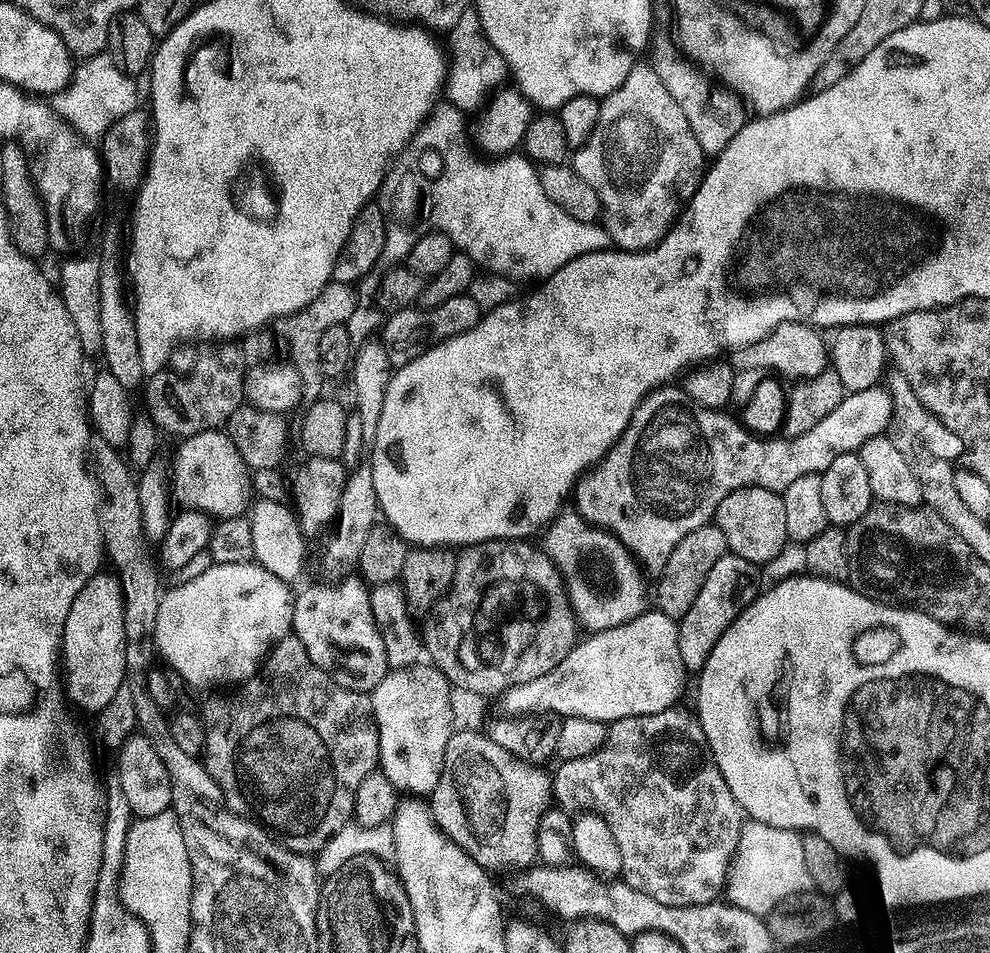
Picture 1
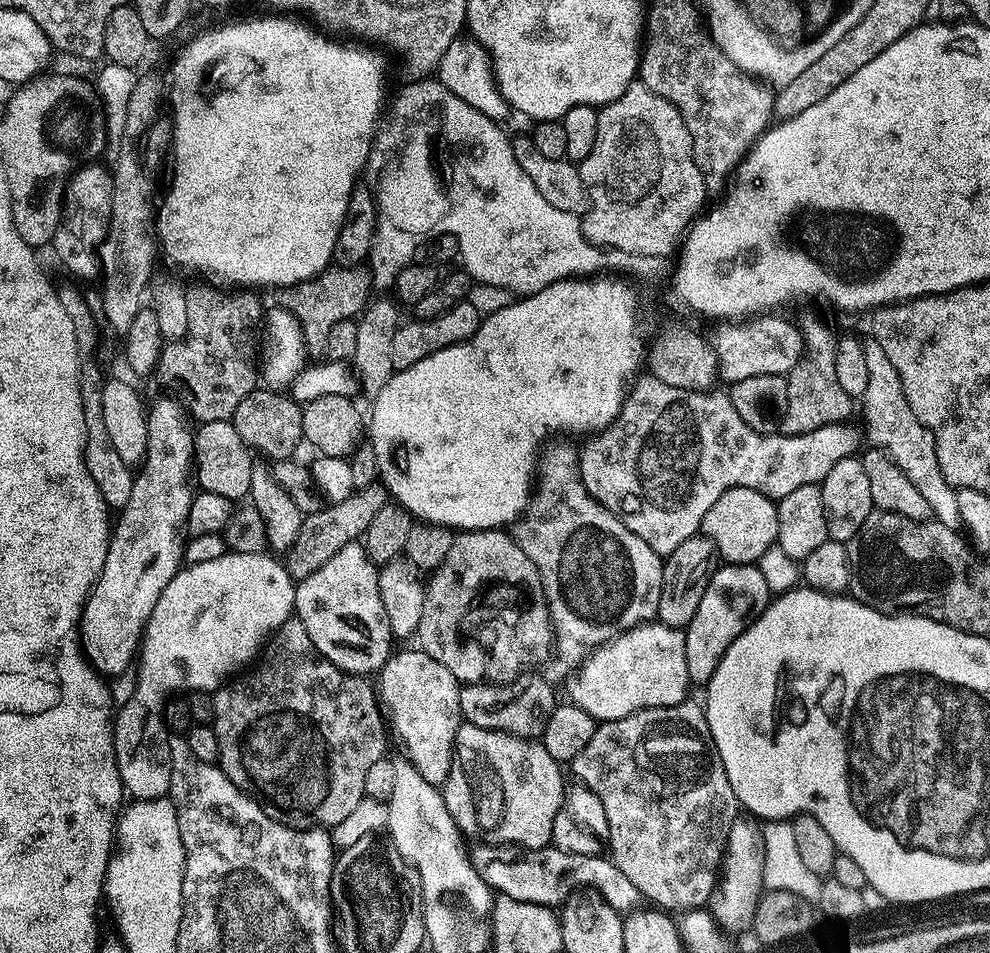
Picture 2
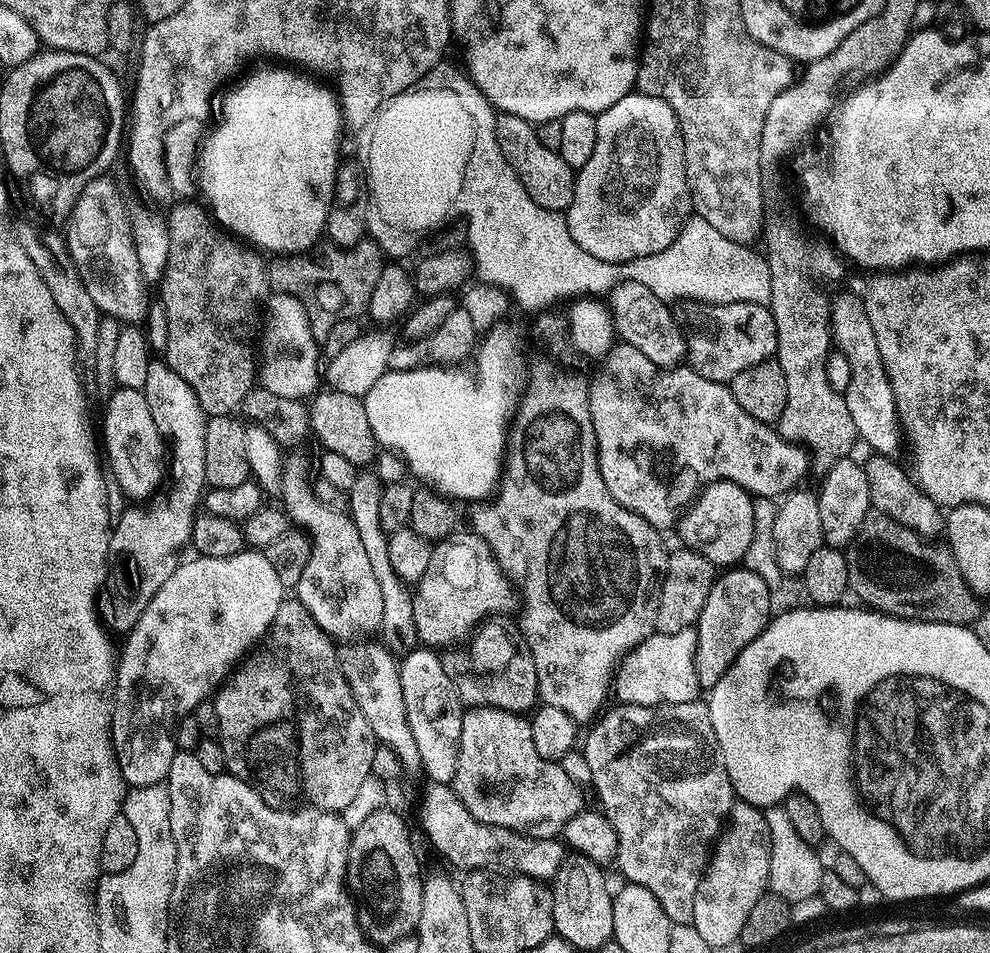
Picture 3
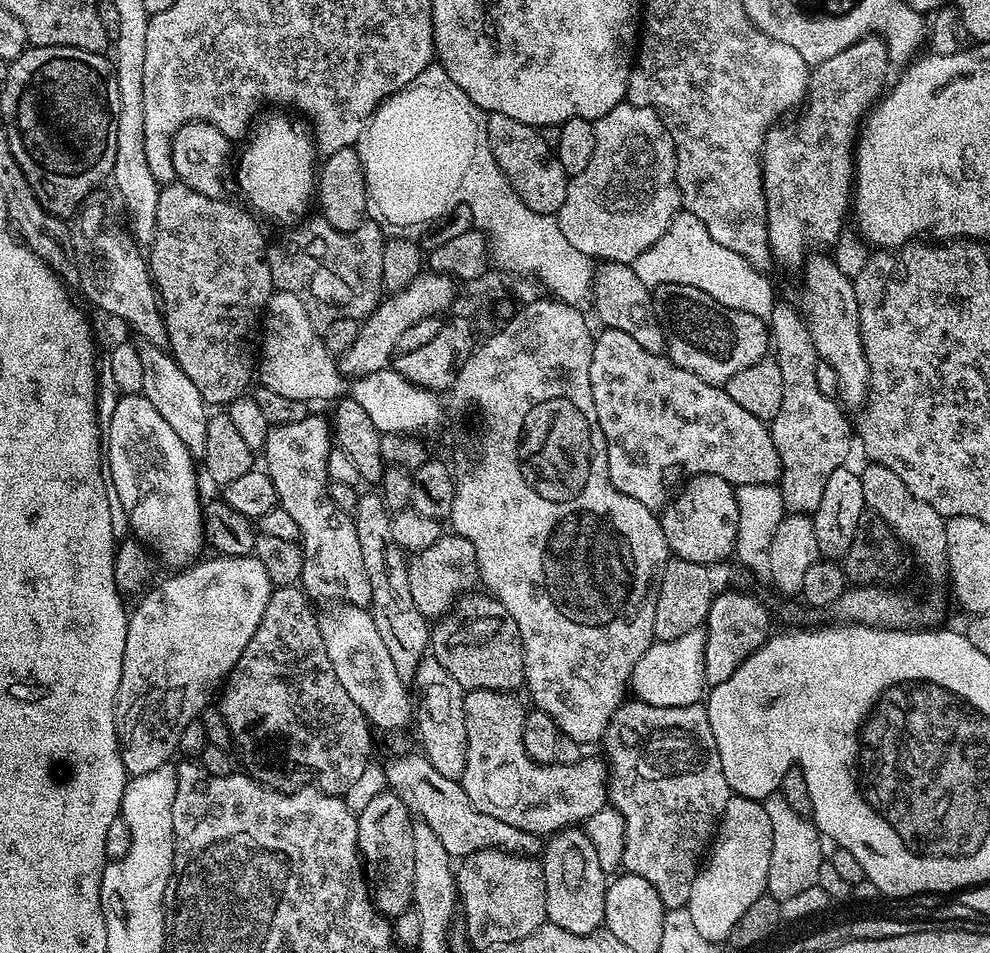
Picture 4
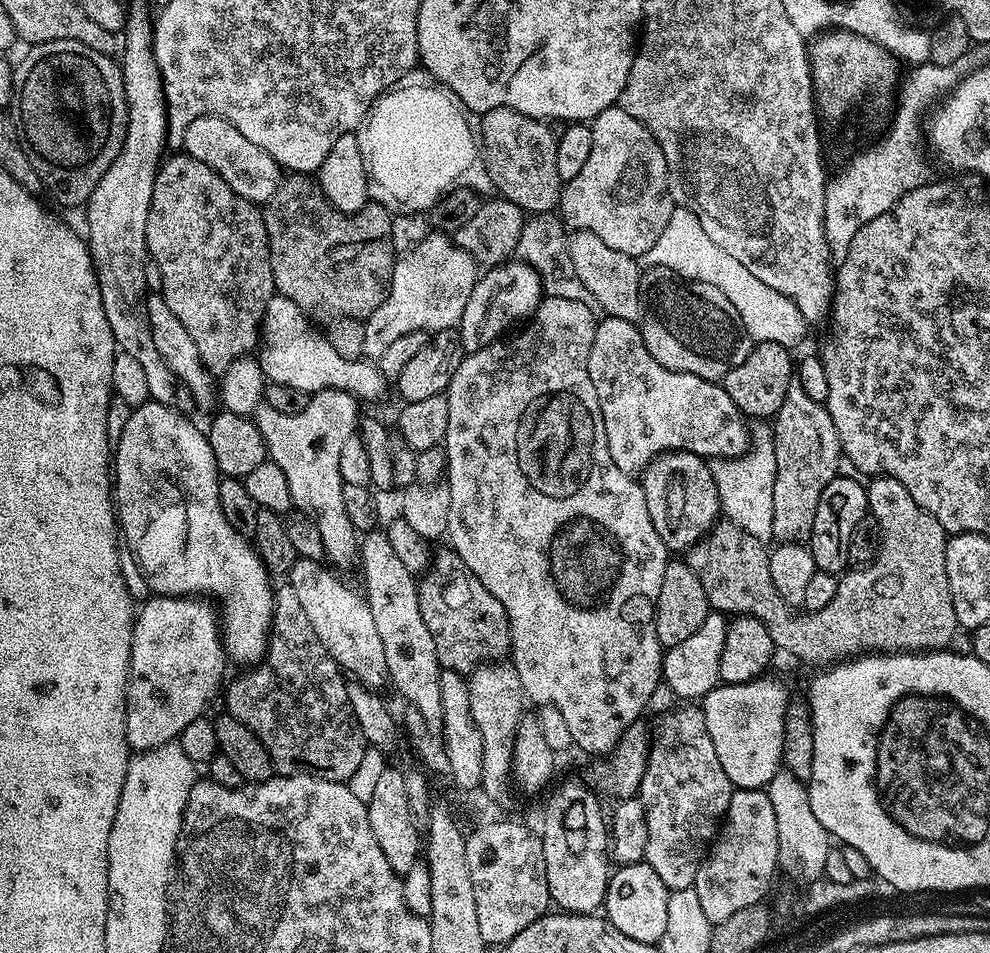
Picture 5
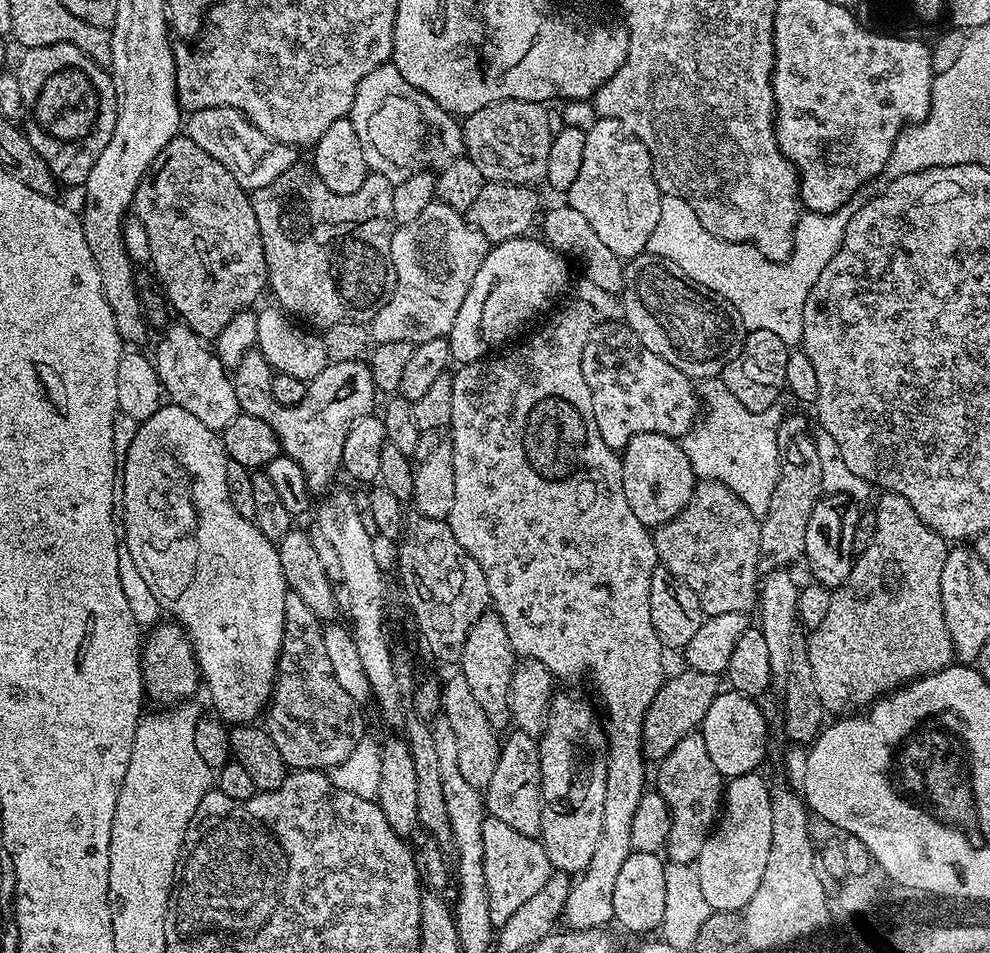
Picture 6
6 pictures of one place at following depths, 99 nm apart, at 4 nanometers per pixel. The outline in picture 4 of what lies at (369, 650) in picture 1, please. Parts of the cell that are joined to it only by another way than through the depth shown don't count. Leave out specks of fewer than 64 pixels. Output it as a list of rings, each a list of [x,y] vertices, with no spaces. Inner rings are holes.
[[[309,414],[302,422],[269,427],[262,449],[263,463],[275,484],[279,508],[298,522],[304,553],[299,583],[304,591],[316,602],[328,600],[324,602],[368,608],[372,603],[372,591],[366,562],[362,562],[356,521],[328,497],[328,459],[334,447],[334,428],[325,417],[324,420]]]

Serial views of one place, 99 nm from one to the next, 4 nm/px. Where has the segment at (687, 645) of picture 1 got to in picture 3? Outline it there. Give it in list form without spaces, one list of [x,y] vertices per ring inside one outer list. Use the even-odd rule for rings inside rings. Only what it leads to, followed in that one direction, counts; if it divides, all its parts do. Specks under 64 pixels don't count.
[[[732,566],[717,575],[710,594],[706,594],[706,606],[702,606],[702,614],[694,625],[696,630],[696,673],[701,689],[711,690],[720,681],[722,674],[726,674],[726,670],[730,670],[730,666],[738,658],[738,654],[742,654],[742,650],[746,650],[746,646],[750,646],[750,642],[754,642],[754,638],[758,638],[758,634],[762,634],[762,630],[773,615],[770,606],[770,590],[766,590],[766,582],[762,582],[762,578],[758,578],[758,574],[754,574],[749,568],[743,566]]]

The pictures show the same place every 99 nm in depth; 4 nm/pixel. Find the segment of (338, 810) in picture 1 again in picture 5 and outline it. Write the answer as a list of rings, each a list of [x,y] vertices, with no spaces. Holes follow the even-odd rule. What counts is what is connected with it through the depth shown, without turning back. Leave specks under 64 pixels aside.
[[[287,582],[281,583],[281,588],[279,585],[272,597],[272,626],[268,630],[268,647],[264,659],[251,670],[245,672],[248,673],[244,676],[244,712],[242,711],[242,719],[245,724],[250,726],[250,730],[254,730],[254,734],[260,739],[262,746],[266,746],[266,750],[272,759],[272,767],[279,775],[317,776],[327,780],[346,782],[354,774],[354,770],[358,770],[366,745],[362,738],[362,730],[358,726],[358,718],[354,718],[354,710],[350,706],[345,673],[340,671],[340,668],[334,662],[334,658],[326,650],[326,646],[322,646],[318,634],[314,634],[314,626],[310,626],[310,617],[305,614],[297,595],[294,594],[294,590]]]

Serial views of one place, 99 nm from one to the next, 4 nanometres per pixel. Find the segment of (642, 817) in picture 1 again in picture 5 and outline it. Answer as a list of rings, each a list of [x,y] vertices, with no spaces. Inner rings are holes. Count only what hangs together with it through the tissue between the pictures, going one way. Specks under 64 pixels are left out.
[[[680,706],[684,708],[676,708],[673,712],[668,712],[656,724],[656,732],[651,737],[648,745],[648,761],[644,767],[644,773],[640,779],[638,789],[638,799],[640,805],[644,808],[644,817],[646,818],[646,848],[644,850],[643,863],[650,866],[650,870],[654,870],[654,874],[658,874],[658,878],[662,878],[662,882],[669,890],[676,892],[682,891],[683,888],[691,888],[695,885],[696,875],[700,869],[700,864],[708,854],[708,849],[723,821],[724,812],[728,809],[728,803],[734,791],[730,778],[726,778],[726,770],[722,770],[722,762],[718,762],[718,754],[714,750],[714,741],[710,739],[710,730],[706,730],[706,718],[704,717],[704,709],[700,706]]]

